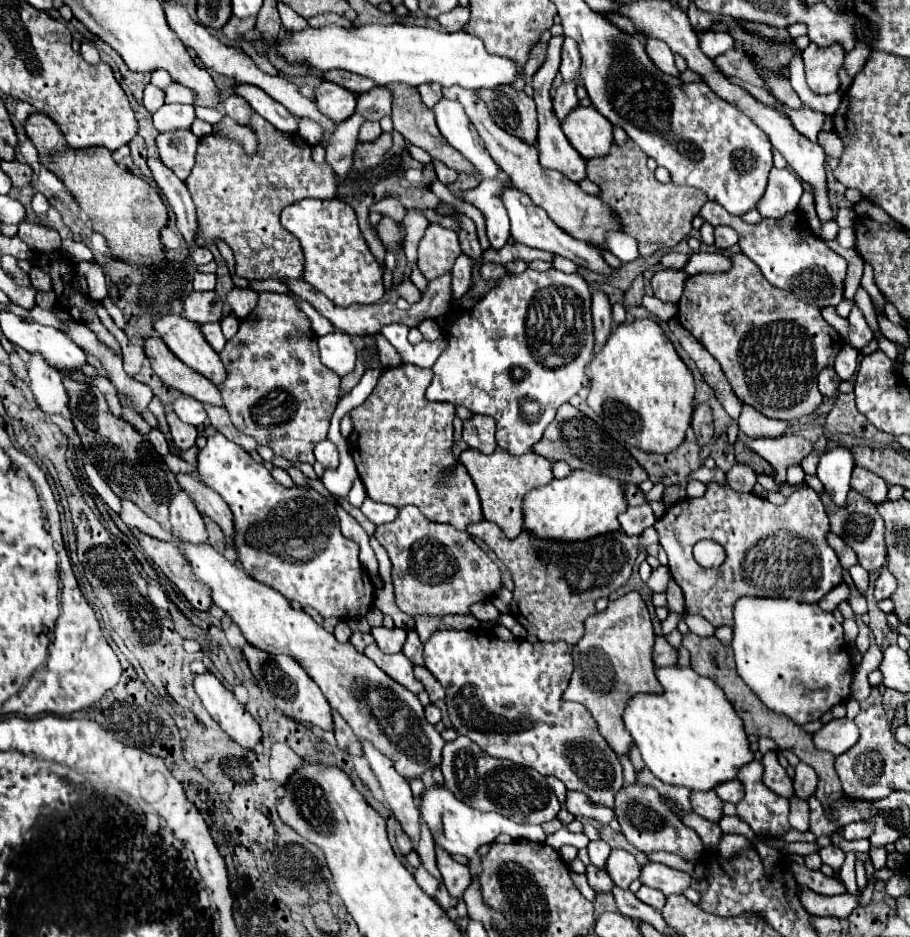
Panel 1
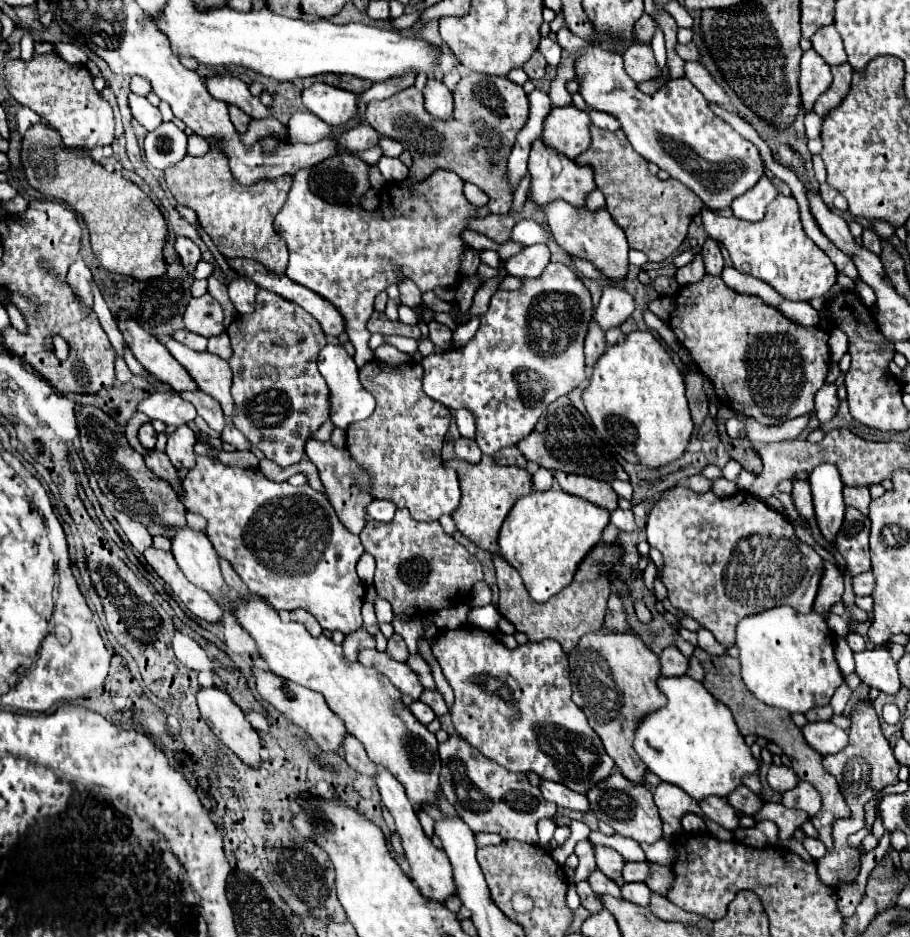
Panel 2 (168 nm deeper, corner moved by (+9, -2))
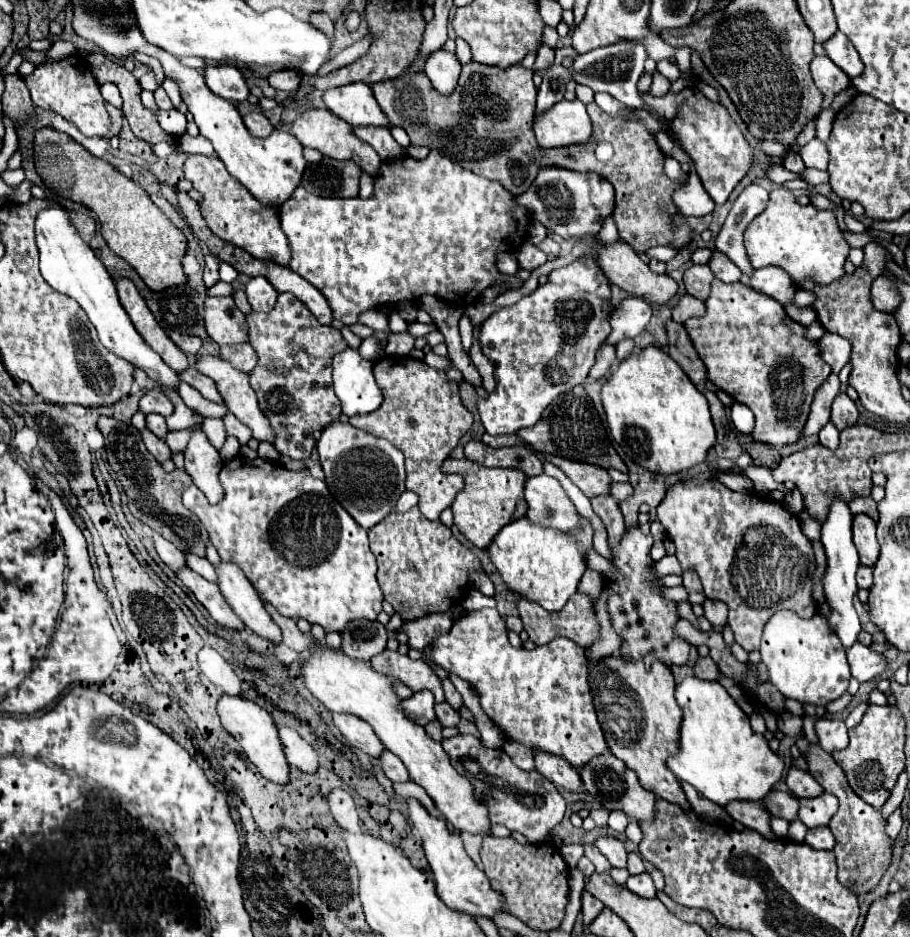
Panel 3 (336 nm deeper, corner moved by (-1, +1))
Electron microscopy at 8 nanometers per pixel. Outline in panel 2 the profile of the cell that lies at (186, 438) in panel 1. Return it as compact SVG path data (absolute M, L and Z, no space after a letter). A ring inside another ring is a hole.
M180 426L180 428L176 428L176 432L168 434L166 454L178 470L180 468L192 470L192 466L196 466L194 444L196 444L196 434L188 426Z

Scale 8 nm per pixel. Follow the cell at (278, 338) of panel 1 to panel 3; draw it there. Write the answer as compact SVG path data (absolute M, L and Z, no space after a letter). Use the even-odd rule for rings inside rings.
M280 293L276 307L268 313L250 311L246 321L248 343L258 353L250 385L274 431L274 447L280 455L304 461L318 433L340 417L340 401L332 387L332 353L348 345L336 327L318 323L310 309L290 293Z

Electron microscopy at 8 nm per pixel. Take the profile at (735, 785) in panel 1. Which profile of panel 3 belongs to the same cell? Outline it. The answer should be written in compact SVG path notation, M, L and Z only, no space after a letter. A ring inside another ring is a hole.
M770 791L764 799L762 799L766 811L772 817L782 817L786 821L794 821L796 813L798 813L798 799L792 797L790 793L784 791Z

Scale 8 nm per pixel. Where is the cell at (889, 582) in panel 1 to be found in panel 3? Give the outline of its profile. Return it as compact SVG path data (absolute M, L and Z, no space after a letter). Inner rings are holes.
M858 567L856 581L858 581L860 589L868 589L872 585L872 569L870 567Z

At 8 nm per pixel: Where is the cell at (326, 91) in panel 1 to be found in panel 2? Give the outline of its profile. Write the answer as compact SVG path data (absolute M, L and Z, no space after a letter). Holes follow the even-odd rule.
M320 82L302 90L304 106L330 126L346 124L358 114L356 98L358 96L348 90L336 90L334 86Z

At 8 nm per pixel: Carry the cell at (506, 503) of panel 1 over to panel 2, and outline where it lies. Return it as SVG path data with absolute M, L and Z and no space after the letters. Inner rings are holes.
M484 456L480 464L470 464L460 458L446 462L448 468L454 468L462 488L462 500L458 510L454 510L452 520L460 534L470 538L478 548L488 552L498 552L498 530L508 516L510 508L518 498L532 492L532 476L528 470L518 466L498 466L490 456Z

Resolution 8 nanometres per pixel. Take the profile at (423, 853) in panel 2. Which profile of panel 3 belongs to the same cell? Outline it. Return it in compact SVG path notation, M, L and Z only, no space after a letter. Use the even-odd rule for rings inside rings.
M406 797L408 803L408 815L410 821L414 825L414 829L418 831L420 839L422 839L422 847L424 847L424 855L430 863L430 869L434 873L434 881L436 881L436 895L454 911L462 911L468 915L484 915L484 917L492 917L498 909L504 907L504 899L498 891L494 891L488 883L488 877L484 875L484 871L480 871L476 867L476 863L466 855L462 839L454 833L450 833L446 829L446 821L430 817L428 811L422 807L422 803L414 797Z

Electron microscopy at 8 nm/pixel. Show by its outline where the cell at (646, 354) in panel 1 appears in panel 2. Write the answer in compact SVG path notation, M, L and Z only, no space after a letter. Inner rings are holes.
M636 330L628 334L622 344L610 346L596 362L590 386L584 390L582 400L606 446L610 446L616 454L632 464L660 468L678 460L686 452L686 446L694 432L694 422L684 394L684 376L650 332Z

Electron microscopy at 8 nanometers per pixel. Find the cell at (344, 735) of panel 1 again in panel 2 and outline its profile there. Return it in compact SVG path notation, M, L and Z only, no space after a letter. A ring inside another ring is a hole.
M346 736L344 738L344 758L346 762L360 774L366 774L366 776L376 776L376 770L378 766L366 756L366 750L364 746L354 738L354 736Z

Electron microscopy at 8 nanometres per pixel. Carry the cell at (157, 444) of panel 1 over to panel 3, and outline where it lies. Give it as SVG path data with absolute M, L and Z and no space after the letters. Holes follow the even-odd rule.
M146 415L146 425L148 425L148 429L150 429L156 437L160 437L160 439L164 439L166 433L168 433L166 421L164 421L162 415Z

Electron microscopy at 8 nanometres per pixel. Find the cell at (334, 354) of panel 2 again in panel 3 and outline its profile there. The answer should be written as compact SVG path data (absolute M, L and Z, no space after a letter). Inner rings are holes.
M346 347L334 355L332 375L344 415L354 417L372 413L382 405L382 391L372 375L372 361L366 361L356 349Z

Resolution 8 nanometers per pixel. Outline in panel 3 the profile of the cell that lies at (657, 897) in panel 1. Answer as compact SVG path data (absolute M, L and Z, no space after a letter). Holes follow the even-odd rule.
M648 873L644 875L630 875L628 881L626 881L626 887L636 893L636 895L642 895L642 897L648 897L648 899L654 899L656 897L656 889L654 889L654 883L650 879Z

